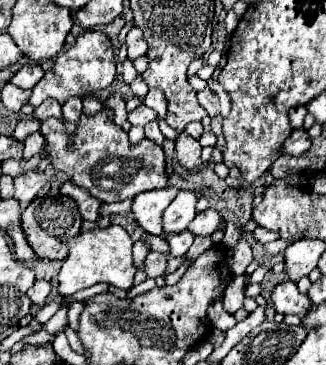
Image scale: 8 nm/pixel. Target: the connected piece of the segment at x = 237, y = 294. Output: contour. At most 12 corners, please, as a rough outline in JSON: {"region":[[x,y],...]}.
{"region":[[243,276],[233,278],[229,296],[229,314],[243,308]]}

